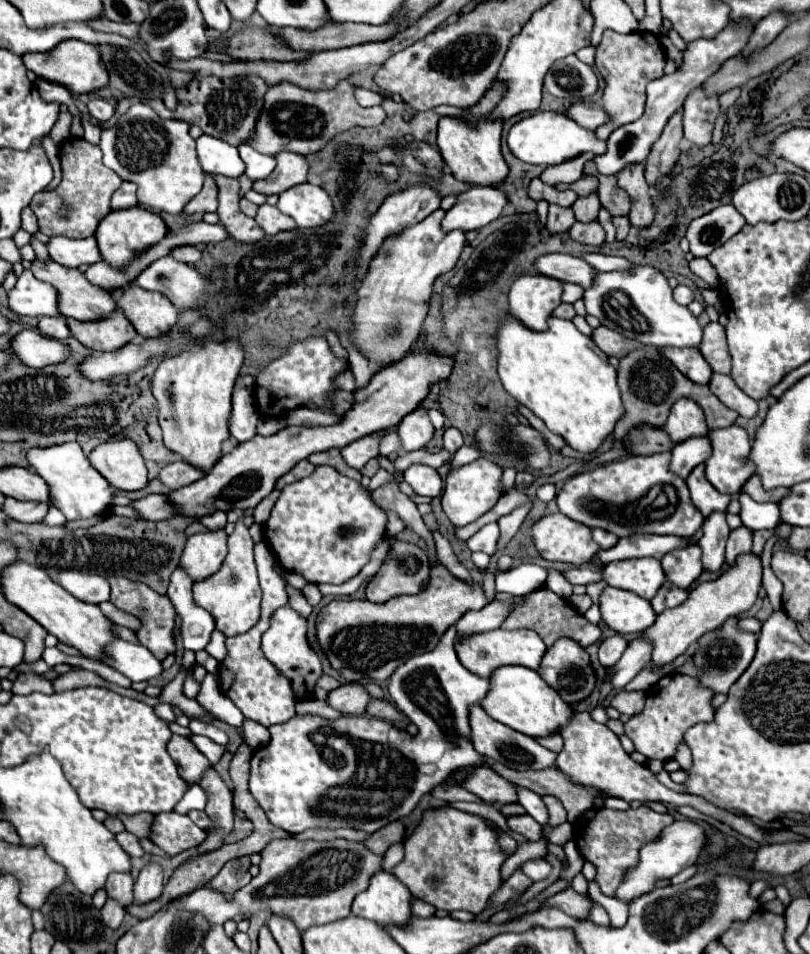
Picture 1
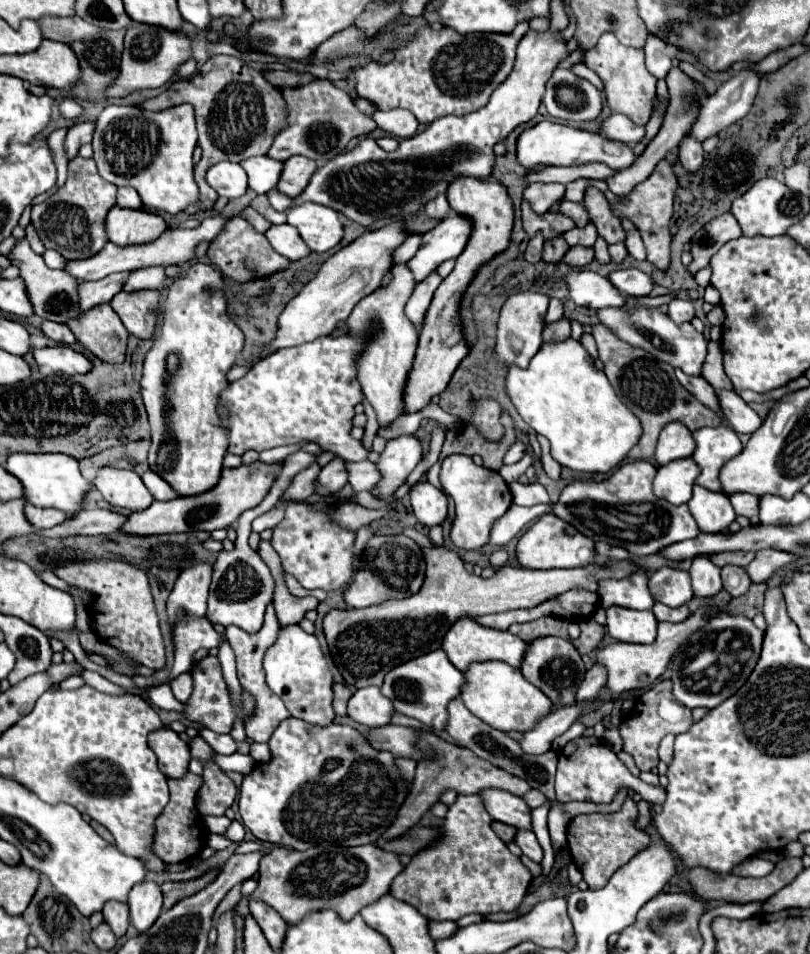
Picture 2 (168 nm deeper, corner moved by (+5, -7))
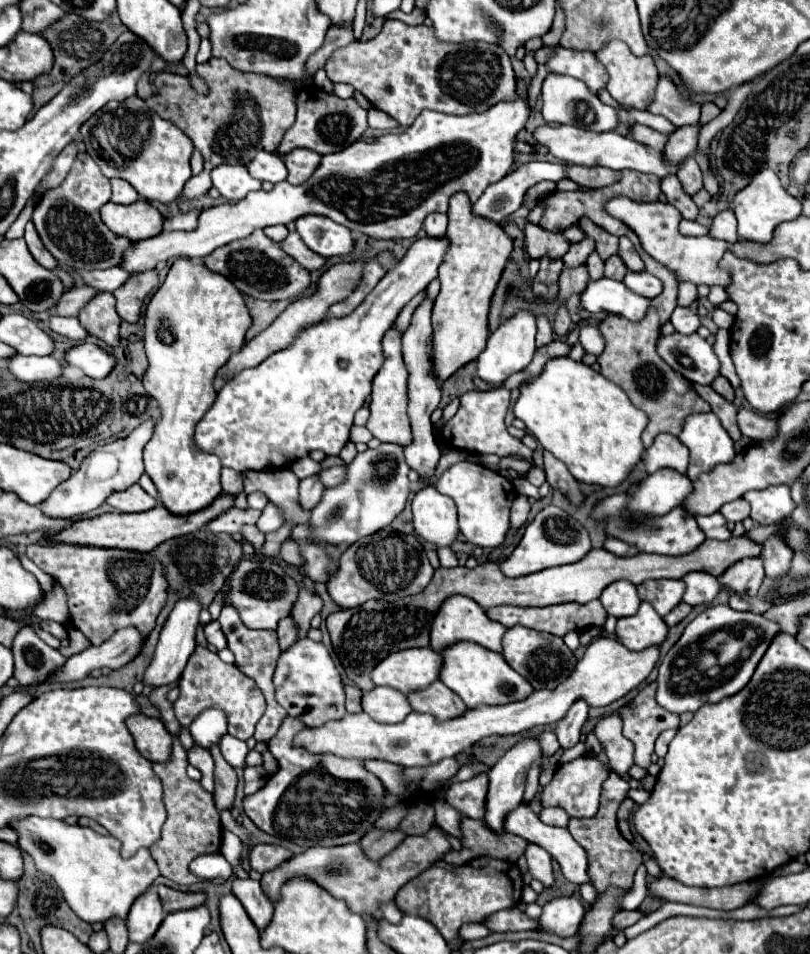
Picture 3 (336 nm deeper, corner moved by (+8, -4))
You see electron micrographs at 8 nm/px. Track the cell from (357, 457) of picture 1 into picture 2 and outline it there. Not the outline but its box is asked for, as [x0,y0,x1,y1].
[316,458,348,496]

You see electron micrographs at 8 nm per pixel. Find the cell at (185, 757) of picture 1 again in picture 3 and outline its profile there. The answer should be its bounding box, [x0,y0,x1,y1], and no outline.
[127,715,171,763]

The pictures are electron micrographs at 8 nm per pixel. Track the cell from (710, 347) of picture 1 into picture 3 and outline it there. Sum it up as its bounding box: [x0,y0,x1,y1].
[711,377,733,401]

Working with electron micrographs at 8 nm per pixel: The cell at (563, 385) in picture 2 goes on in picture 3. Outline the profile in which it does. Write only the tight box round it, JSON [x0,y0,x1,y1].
[513,357,647,487]

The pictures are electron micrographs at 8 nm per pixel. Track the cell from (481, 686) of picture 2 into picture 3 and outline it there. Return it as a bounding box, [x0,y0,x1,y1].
[441,643,535,709]

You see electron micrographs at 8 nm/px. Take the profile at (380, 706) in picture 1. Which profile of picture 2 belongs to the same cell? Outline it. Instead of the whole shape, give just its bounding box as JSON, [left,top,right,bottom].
[382,732,530,840]

